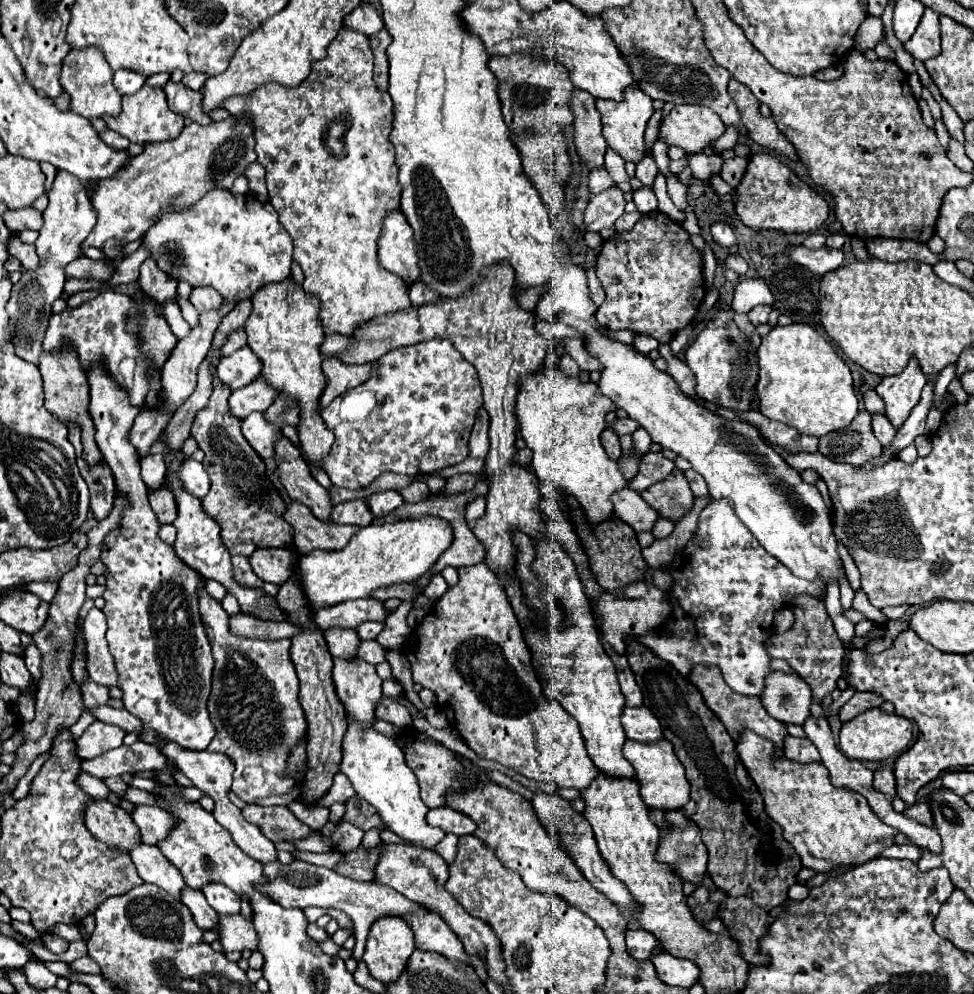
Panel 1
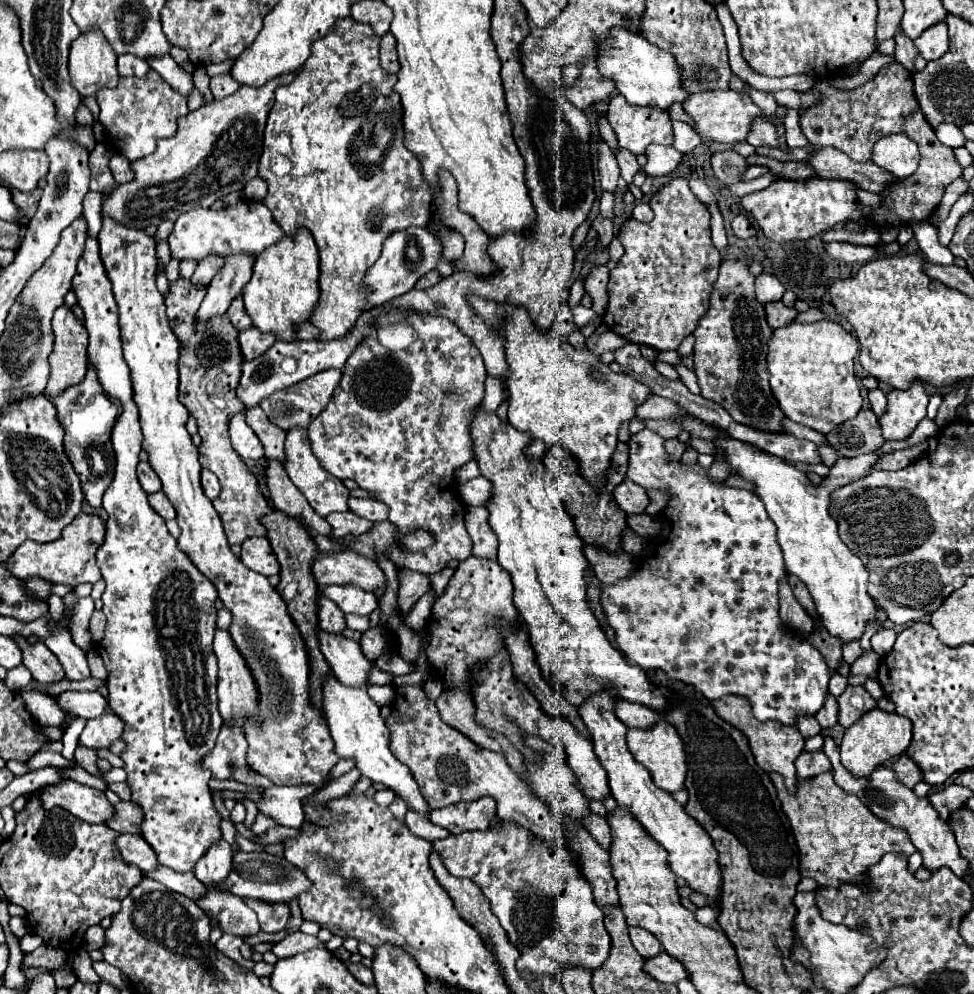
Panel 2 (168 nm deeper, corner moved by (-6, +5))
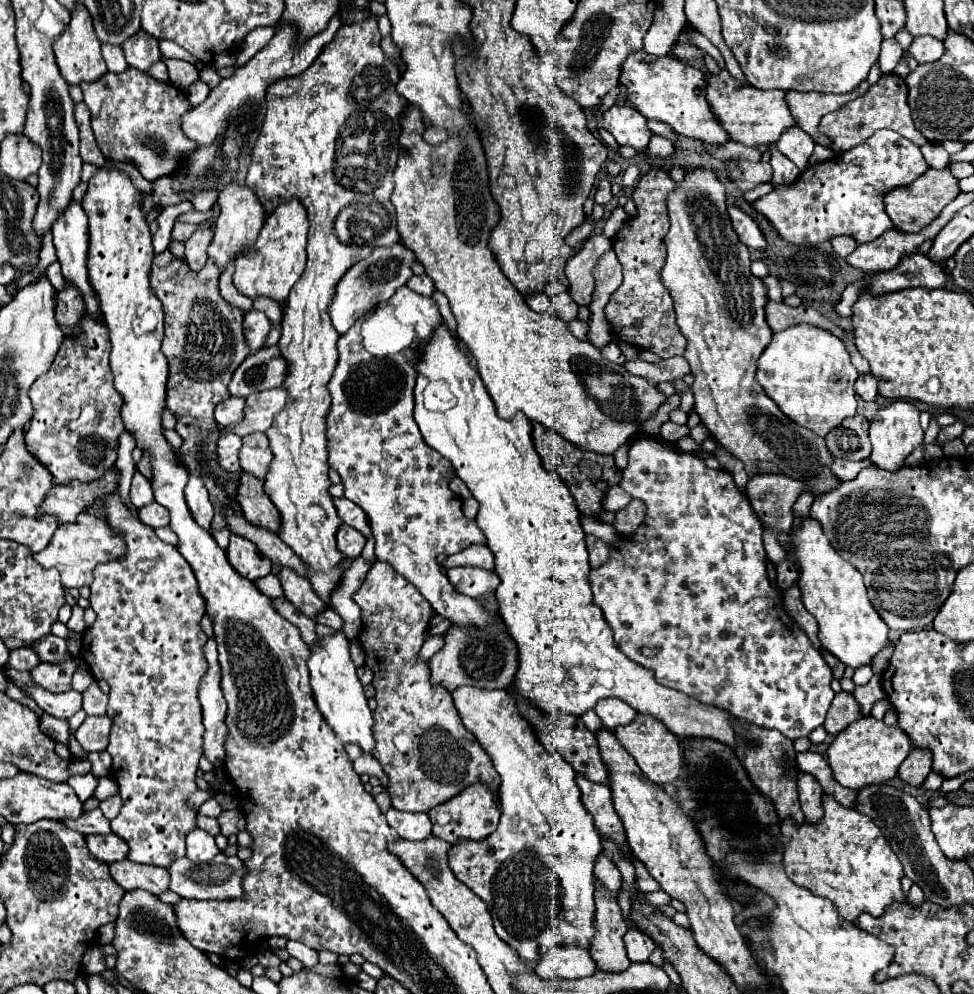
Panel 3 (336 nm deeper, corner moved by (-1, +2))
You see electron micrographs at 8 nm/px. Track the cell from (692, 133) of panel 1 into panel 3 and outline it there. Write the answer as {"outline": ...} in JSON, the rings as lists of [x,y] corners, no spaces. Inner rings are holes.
{"outline":[[[721,71],[717,77],[711,77],[707,101],[719,125],[729,133],[729,139],[743,145],[761,147],[775,143],[787,127],[795,125],[795,119],[791,117],[789,107],[785,103],[783,91],[761,91],[751,85],[741,85],[737,79],[729,75],[729,71]]]}

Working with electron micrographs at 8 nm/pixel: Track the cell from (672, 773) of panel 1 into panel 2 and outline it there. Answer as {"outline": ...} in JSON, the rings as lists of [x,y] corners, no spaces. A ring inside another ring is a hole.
{"outline":[[[660,718],[652,728],[646,728],[646,730],[632,728],[632,730],[628,730],[626,742],[628,742],[628,748],[630,748],[632,756],[650,770],[652,780],[658,788],[662,788],[664,792],[670,792],[670,794],[684,788],[686,770],[688,770],[686,768],[684,744],[682,744],[678,732],[674,730],[674,726],[670,726],[664,718]]]}

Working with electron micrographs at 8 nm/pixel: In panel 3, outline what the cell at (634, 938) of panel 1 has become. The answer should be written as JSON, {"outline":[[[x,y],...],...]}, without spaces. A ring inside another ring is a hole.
{"outline":[[[629,929],[627,933],[625,933],[625,937],[623,937],[623,941],[625,941],[625,947],[627,947],[627,957],[629,957],[629,961],[633,961],[633,963],[643,963],[643,961],[647,961],[649,959],[649,955],[655,951],[655,943],[645,935],[645,933],[641,933],[639,929]]]}

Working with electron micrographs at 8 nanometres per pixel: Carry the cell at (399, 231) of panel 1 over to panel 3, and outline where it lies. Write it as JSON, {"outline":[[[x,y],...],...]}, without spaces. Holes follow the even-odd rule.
{"outline":[[[395,243],[393,247],[377,247],[367,259],[355,263],[345,277],[337,285],[337,295],[329,307],[329,317],[337,329],[339,335],[343,335],[357,319],[365,317],[371,309],[377,307],[377,303],[387,301],[399,287],[405,287],[409,277],[413,277],[413,263],[417,257],[413,251],[403,245]]]}

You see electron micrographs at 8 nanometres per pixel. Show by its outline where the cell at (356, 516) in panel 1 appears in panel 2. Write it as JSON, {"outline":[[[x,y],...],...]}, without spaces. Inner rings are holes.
{"outline":[[[338,512],[338,514],[330,514],[330,518],[326,518],[326,522],[332,526],[332,538],[346,538],[346,536],[362,536],[366,532],[370,532],[372,524],[358,518],[356,514],[350,512]]]}

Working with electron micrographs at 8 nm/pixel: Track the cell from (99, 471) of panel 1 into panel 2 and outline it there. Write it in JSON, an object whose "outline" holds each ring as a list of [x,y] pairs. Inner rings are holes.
{"outline":[[[88,366],[86,378],[80,384],[66,388],[62,394],[58,394],[50,400],[54,402],[56,412],[58,412],[56,414],[58,422],[64,428],[64,450],[80,478],[82,494],[86,496],[86,502],[92,508],[100,508],[102,494],[106,492],[106,488],[110,486],[110,482],[114,478],[116,458],[114,458],[110,434],[112,434],[112,428],[114,428],[118,416],[122,414],[122,404],[102,390],[94,366]]]}

